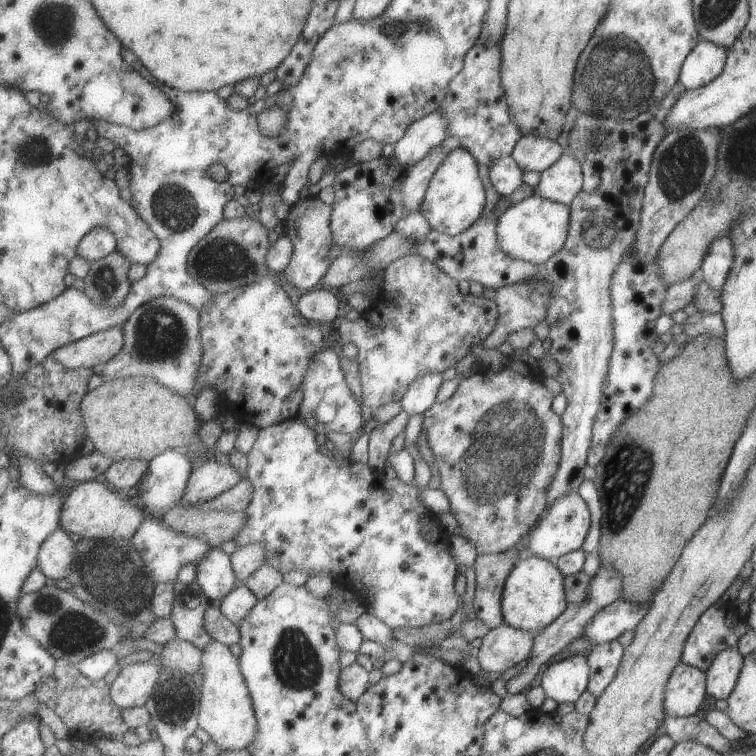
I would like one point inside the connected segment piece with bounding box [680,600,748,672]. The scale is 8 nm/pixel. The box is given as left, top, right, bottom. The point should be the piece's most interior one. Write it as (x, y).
(719, 627)

